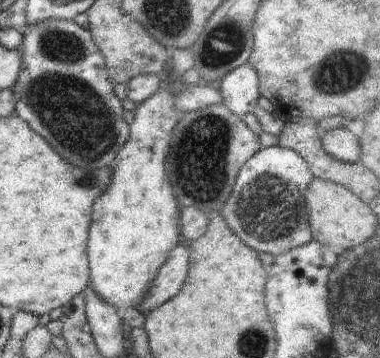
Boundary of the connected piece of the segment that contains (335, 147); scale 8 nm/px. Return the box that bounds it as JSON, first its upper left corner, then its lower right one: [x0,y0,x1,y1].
[320,127,361,164]

